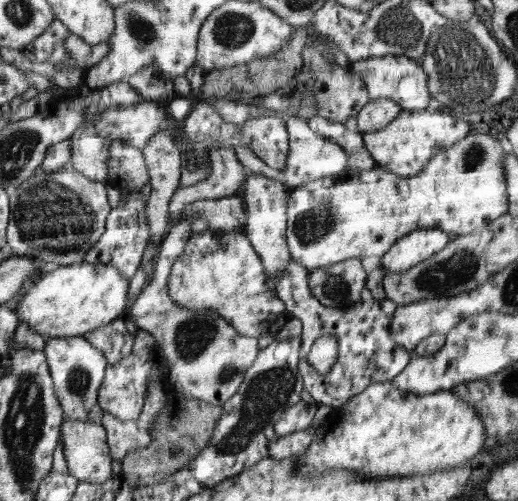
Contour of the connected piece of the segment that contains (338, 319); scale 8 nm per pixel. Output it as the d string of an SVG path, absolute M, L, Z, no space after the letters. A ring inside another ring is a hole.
M290 258L289 264L278 274L275 292L286 304L287 311L303 323L301 362L298 367L305 379L305 391L311 394L317 404L329 405L335 409L347 403L353 396L364 392L370 385L376 384L375 382L390 382L407 366L413 354L401 348L391 338L391 333L388 332L390 317L383 312L380 302L373 299L368 290L363 292L359 303L338 311L321 304L311 295L308 286L309 274L305 266ZM323 335L335 335L339 339L339 356L331 370L321 374L307 361L307 352L312 349L317 338Z

